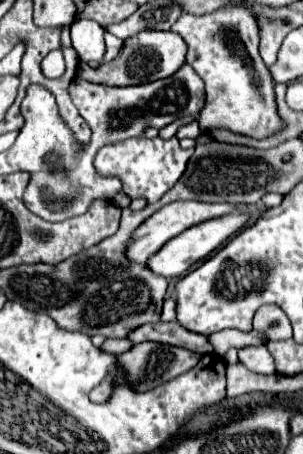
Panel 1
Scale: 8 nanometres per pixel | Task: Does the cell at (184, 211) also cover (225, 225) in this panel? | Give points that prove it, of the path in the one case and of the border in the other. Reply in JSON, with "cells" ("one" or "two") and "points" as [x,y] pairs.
{"cells":"two","points":[[153,256],[159,253],[169,241],[172,241],[172,238],[179,237],[186,230],[192,229],[192,226],[234,213],[239,209]]}

